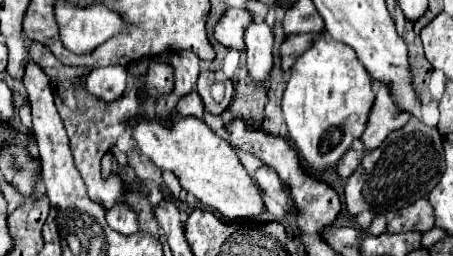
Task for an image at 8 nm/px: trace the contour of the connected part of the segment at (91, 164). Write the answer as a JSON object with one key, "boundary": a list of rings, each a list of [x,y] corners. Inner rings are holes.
{"boundary":[[[36,42],[30,44],[30,58],[36,60],[36,64],[44,66],[44,70],[46,70],[50,82],[52,82],[56,106],[58,106],[58,112],[60,112],[60,116],[64,120],[64,126],[68,130],[72,156],[74,156],[76,168],[80,170],[80,174],[82,174],[82,178],[84,178],[84,182],[88,186],[90,198],[94,202],[100,202],[106,210],[110,210],[120,198],[124,198],[126,188],[124,188],[124,180],[114,172],[110,174],[108,180],[102,180],[102,176],[100,176],[100,160],[108,152],[108,148],[112,144],[116,144],[116,140],[124,132],[128,120],[132,120],[134,116],[140,116],[140,114],[148,114],[150,120],[154,118],[158,98],[172,94],[174,68],[170,68],[168,64],[158,62],[158,58],[152,58],[148,74],[142,80],[134,80],[134,82],[130,80],[128,96],[122,96],[116,102],[104,102],[104,100],[92,98],[90,94],[84,94],[84,90],[76,90],[72,86],[78,78],[84,78],[90,72],[88,68],[68,68],[68,66],[60,64],[50,50],[44,50],[44,46],[36,44]],[[140,88],[146,88],[146,102],[144,104],[140,104],[140,100],[138,100],[138,90]]]}

